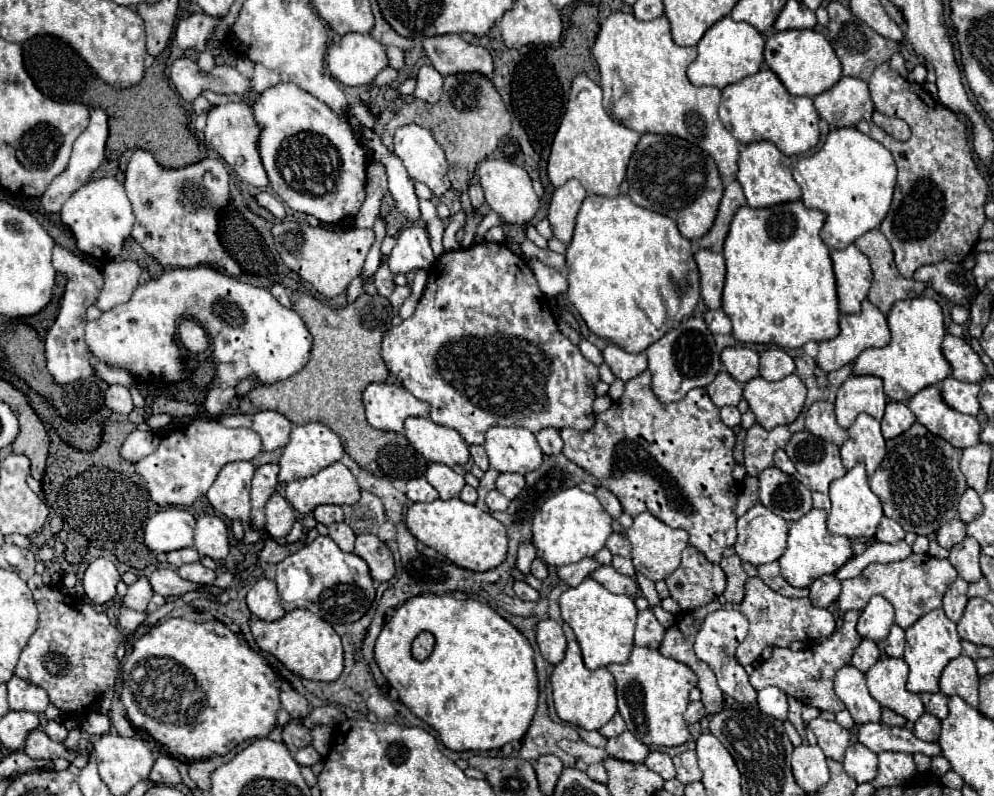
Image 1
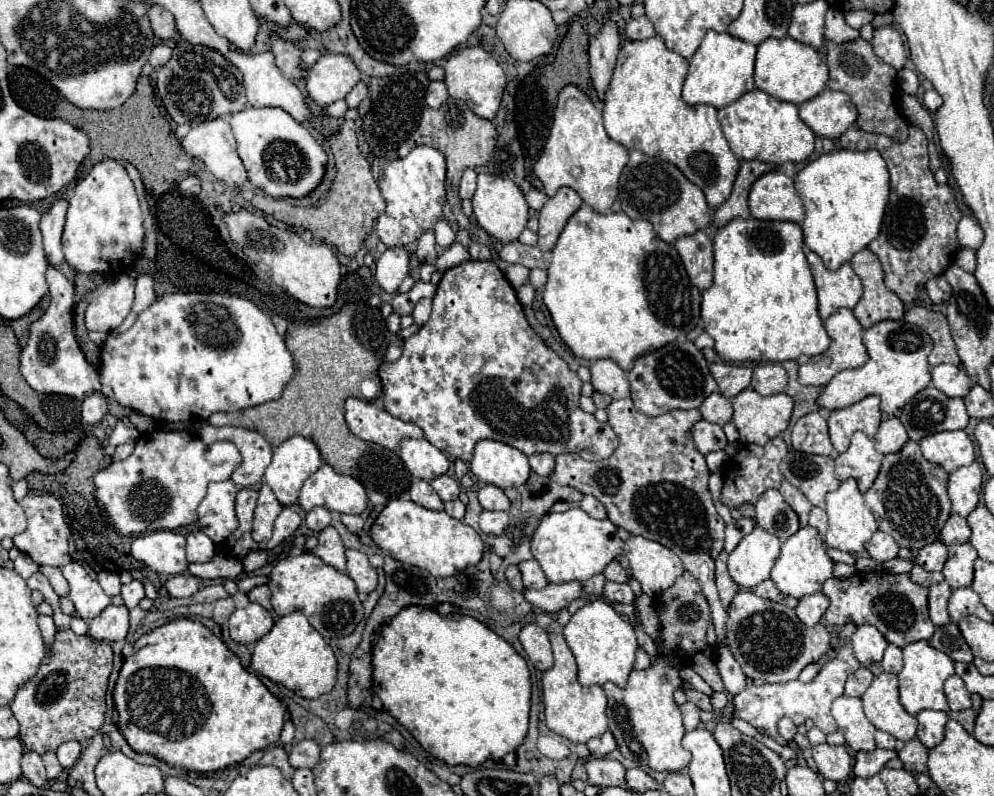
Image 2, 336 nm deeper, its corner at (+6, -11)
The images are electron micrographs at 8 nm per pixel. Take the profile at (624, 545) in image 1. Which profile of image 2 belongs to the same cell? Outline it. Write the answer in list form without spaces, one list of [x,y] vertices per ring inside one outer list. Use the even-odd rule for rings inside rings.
[[[613,561],[611,565],[607,565],[607,569],[603,571],[603,575],[605,575],[605,579],[609,579],[609,581],[627,583],[627,571],[625,571],[623,565],[617,563],[617,561]]]

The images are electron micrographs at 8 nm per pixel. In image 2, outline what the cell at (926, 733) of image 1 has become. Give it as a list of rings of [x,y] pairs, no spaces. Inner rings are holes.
[[[919,739],[909,741],[901,751],[899,759],[903,761],[903,769],[909,773],[925,773],[927,771],[927,749]]]

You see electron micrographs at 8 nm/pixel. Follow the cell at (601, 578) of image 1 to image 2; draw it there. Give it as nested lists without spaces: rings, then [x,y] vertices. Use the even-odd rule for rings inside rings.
[[[577,581],[571,583],[561,583],[553,585],[549,583],[547,587],[535,591],[535,589],[523,589],[525,601],[529,601],[533,607],[545,611],[545,613],[557,613],[563,607],[567,607],[571,601],[579,599],[583,595],[583,587]]]

